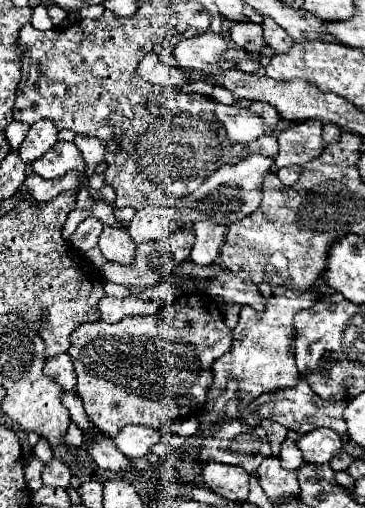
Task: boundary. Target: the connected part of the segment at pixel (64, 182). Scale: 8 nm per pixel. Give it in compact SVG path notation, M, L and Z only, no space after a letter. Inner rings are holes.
M73 172L55 180L45 180L45 178L39 178L37 174L29 174L21 190L23 194L31 194L31 198L35 198L37 202L51 202L55 196L59 196L65 190L79 190L79 182Z

